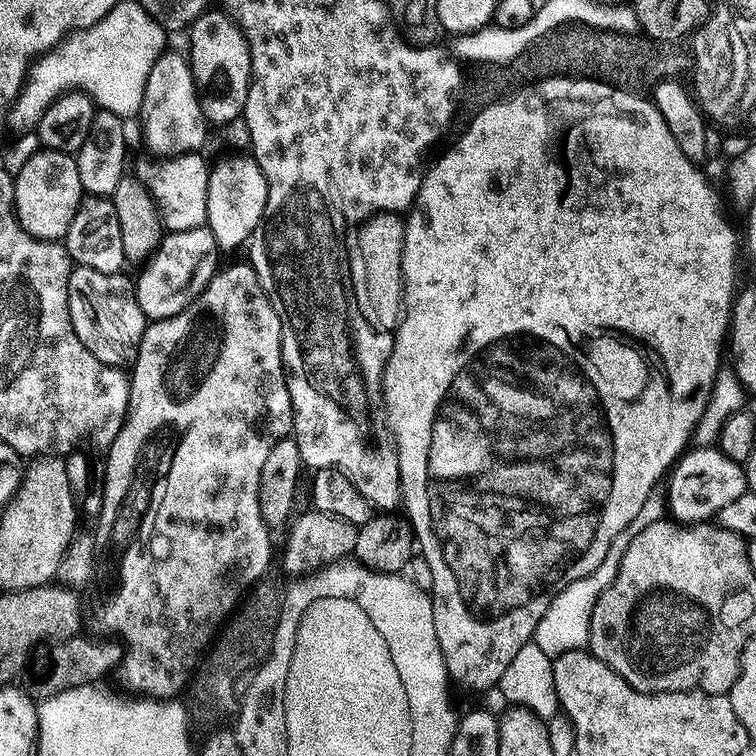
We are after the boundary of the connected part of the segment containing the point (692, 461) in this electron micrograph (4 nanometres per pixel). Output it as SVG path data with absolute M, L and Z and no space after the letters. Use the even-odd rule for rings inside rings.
M716 446L694 448L681 455L666 480L668 508L672 511L671 519L685 526L711 521L720 513L722 506L734 502L734 498L738 498L743 492L748 491L746 474L741 461L730 459Z

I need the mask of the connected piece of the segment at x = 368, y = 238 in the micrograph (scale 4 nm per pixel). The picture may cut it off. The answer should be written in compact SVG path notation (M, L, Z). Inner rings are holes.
M377 212L363 221L357 232L349 231L348 258L352 265L351 279L371 298L376 315L375 323L385 330L395 329L400 323L404 307L404 279L402 278L402 246L404 220L395 212Z

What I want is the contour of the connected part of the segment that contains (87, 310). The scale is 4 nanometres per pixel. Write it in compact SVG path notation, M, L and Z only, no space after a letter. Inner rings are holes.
M79 266L73 267L68 279L68 309L70 310L70 322L74 326L74 334L104 364L123 369L136 363L136 355L142 342L142 334L146 327L146 317L143 310L138 306L136 297L136 285L131 279L124 277L123 271L114 274L102 274L102 270L90 270Z

